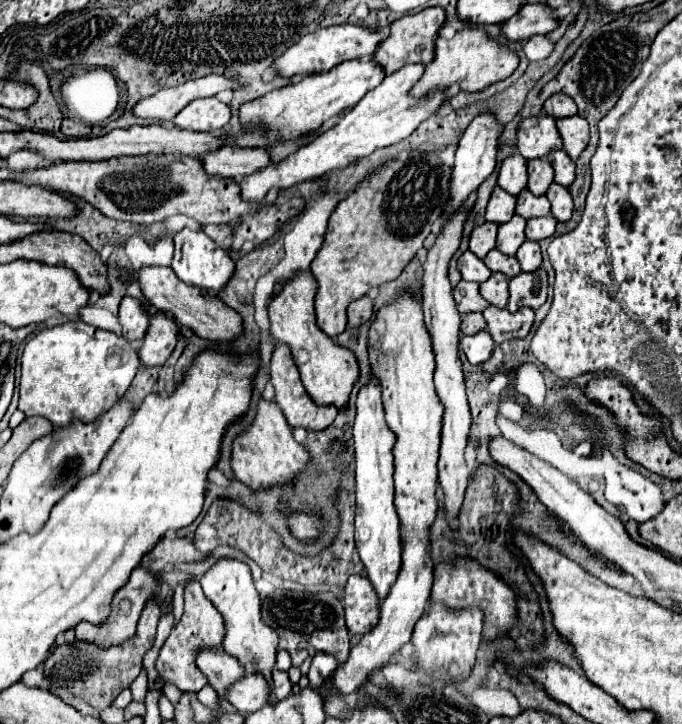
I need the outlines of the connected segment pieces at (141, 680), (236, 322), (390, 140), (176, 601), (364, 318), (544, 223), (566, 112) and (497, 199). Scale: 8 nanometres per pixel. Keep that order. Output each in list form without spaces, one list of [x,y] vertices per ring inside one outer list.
[[[142,670],[140,676],[130,684],[130,690],[132,690],[132,696],[136,702],[144,702],[146,694],[148,694],[148,678],[146,678],[146,672]]]
[[[160,266],[142,268],[138,272],[138,282],[140,282],[140,290],[142,290],[144,298],[148,298],[148,302],[156,310],[164,310],[164,312],[172,314],[182,326],[190,328],[200,338],[206,338],[206,340],[212,340],[218,344],[218,342],[232,342],[238,336],[242,336],[242,332],[244,332],[242,316],[236,310],[226,306],[218,296],[204,292],[202,288],[192,288],[188,284],[180,284],[180,280],[176,280],[172,268],[160,268]]]
[[[408,64],[400,68],[398,72],[386,76],[378,88],[370,90],[336,126],[322,132],[318,138],[314,138],[306,146],[298,148],[278,164],[268,164],[266,168],[260,168],[252,174],[232,178],[240,186],[242,200],[260,202],[270,188],[284,190],[284,188],[302,184],[306,180],[316,180],[332,170],[342,170],[350,164],[356,164],[360,158],[372,154],[376,148],[392,146],[408,138],[418,128],[418,124],[430,118],[444,102],[444,92],[430,92],[420,100],[408,96],[410,88],[420,80],[422,74],[424,74],[424,64]]]
[[[178,585],[174,591],[174,598],[173,598],[173,612],[176,625],[180,618],[182,617],[184,610],[184,587],[182,585]]]
[[[362,296],[348,306],[348,326],[356,328],[368,322],[374,314],[374,300],[370,296]]]
[[[552,214],[536,218],[536,220],[528,220],[526,222],[526,238],[540,242],[544,238],[550,238],[554,234],[554,228],[556,228],[556,218]]]
[[[556,94],[550,96],[544,102],[544,112],[552,114],[554,118],[564,118],[564,116],[574,116],[576,114],[576,104],[568,94]]]
[[[496,186],[492,190],[492,196],[490,196],[490,202],[486,208],[486,220],[504,224],[514,216],[514,206],[516,206],[516,198],[508,196],[508,192],[504,192]]]

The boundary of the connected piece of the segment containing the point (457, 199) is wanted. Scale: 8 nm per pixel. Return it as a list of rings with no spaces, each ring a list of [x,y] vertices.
[[[480,114],[466,128],[466,132],[460,140],[460,146],[456,150],[456,160],[454,160],[452,178],[450,178],[450,200],[448,200],[448,206],[444,208],[444,212],[440,216],[442,220],[448,220],[448,216],[452,216],[452,212],[456,212],[456,208],[462,208],[462,204],[470,198],[470,194],[476,192],[478,186],[494,172],[500,132],[502,132],[502,124],[498,124],[494,120],[494,116],[490,116],[490,114]]]

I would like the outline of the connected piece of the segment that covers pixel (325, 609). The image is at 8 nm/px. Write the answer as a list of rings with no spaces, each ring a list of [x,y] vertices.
[[[276,590],[274,594],[262,598],[262,620],[278,632],[280,636],[278,648],[296,652],[298,644],[306,640],[318,652],[328,652],[336,656],[340,664],[348,658],[350,634],[344,624],[344,608],[342,608],[342,602],[330,592],[316,592],[316,594],[310,594],[306,600],[302,600],[302,592]]]

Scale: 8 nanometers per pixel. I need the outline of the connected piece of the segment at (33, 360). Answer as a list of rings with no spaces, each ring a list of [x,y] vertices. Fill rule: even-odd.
[[[82,320],[46,328],[38,332],[34,338],[30,338],[24,348],[18,408],[26,416],[44,416],[58,428],[66,428],[72,420],[92,422],[96,420],[96,416],[104,414],[104,408],[112,406],[112,400],[116,400],[116,396],[122,396],[128,390],[138,366],[140,360],[134,346],[110,330],[90,326]]]

